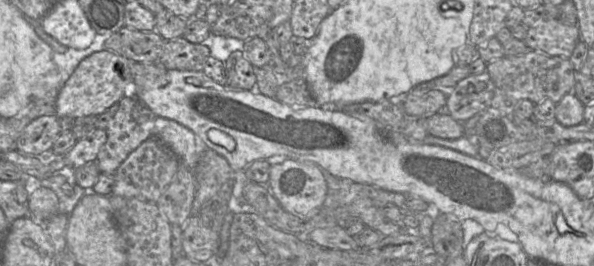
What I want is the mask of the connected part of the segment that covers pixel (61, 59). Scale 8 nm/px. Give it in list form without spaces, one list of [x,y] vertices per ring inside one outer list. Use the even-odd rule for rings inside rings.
[[[44,32],[44,40],[49,43],[54,52],[53,61],[56,65],[58,72],[62,76],[62,87],[73,74],[79,63],[86,57],[104,48],[105,39],[96,34],[93,43],[86,49],[74,49],[61,45],[56,39],[47,35]]]

